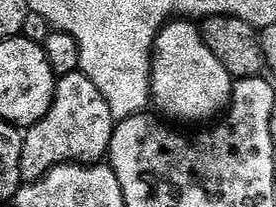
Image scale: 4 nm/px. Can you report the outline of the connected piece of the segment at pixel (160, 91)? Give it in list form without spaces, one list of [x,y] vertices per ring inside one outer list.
[[[190,20],[167,21],[156,36],[150,60],[150,93],[153,105],[158,105],[167,119],[175,118],[170,119],[175,123],[209,123],[229,107],[231,89],[230,73],[224,68],[224,64],[220,64],[220,60],[216,60],[216,56],[212,56],[212,48],[204,44],[201,29]]]

